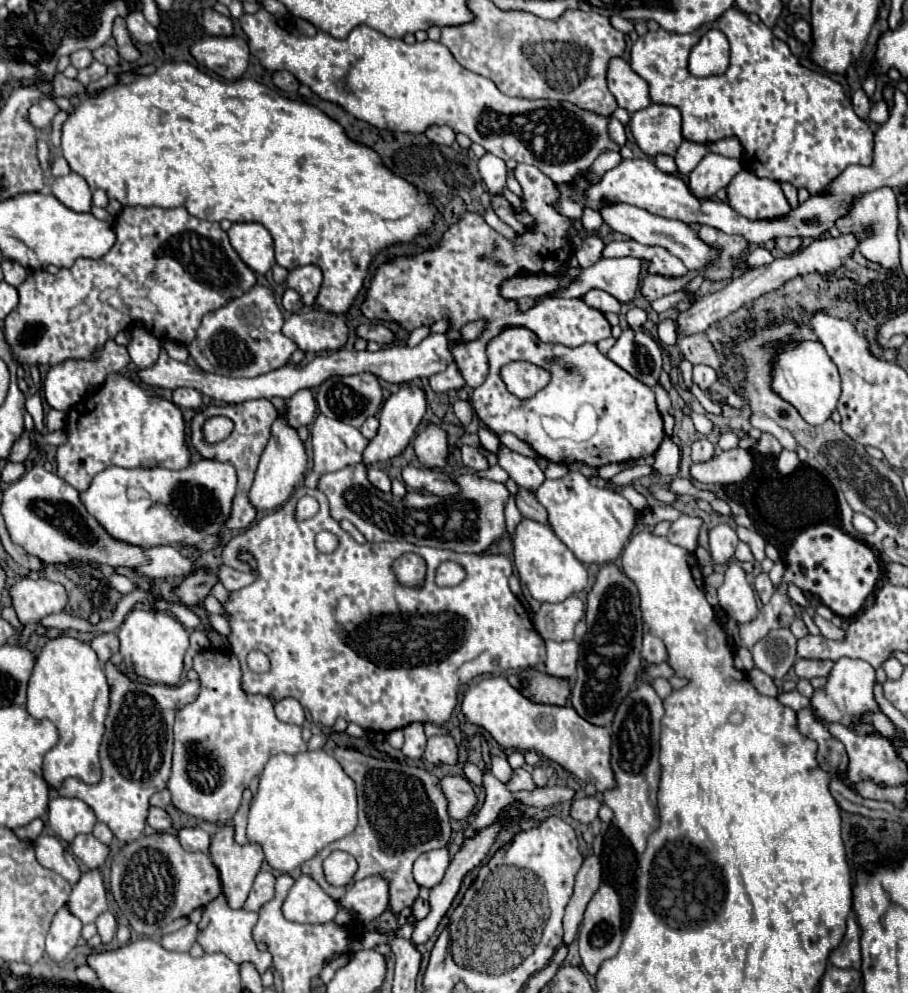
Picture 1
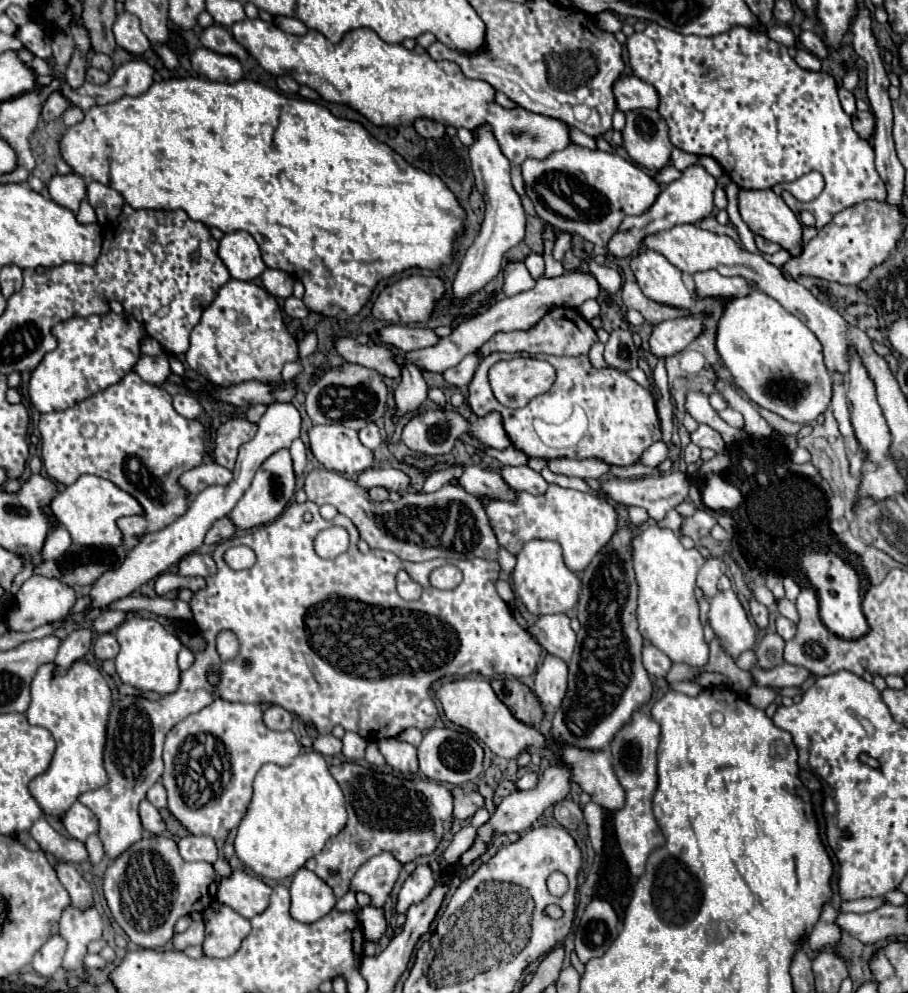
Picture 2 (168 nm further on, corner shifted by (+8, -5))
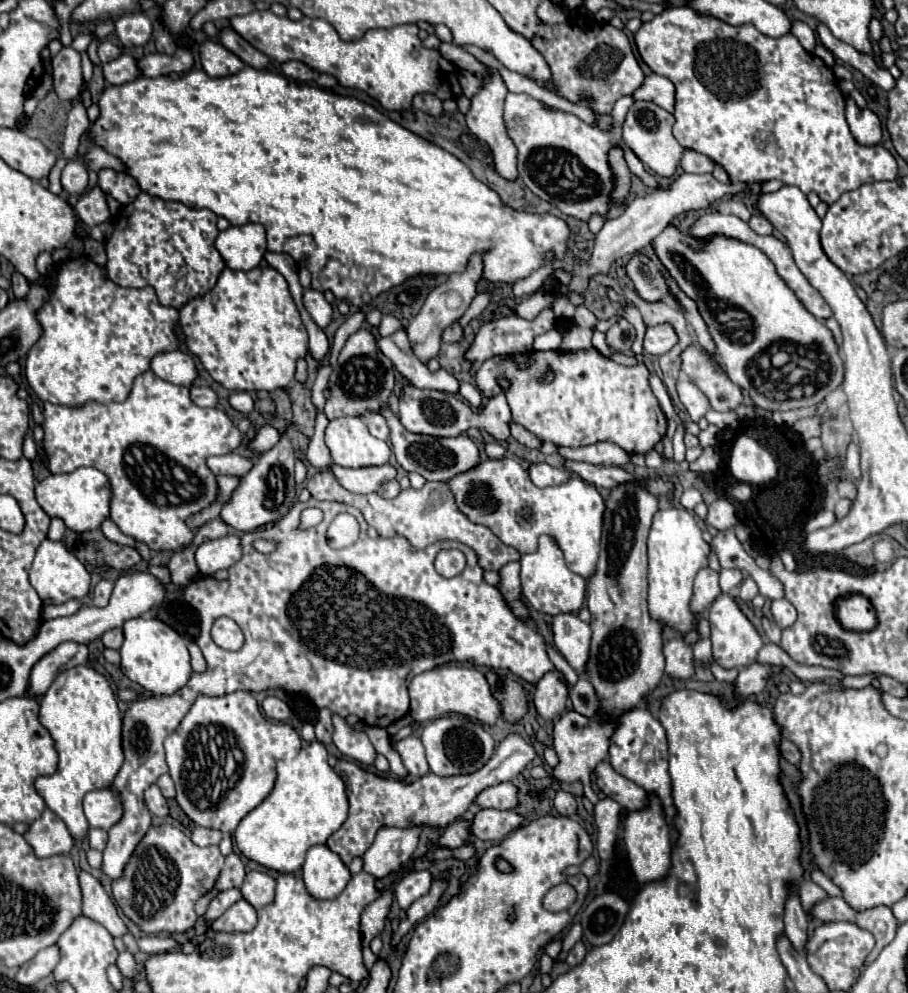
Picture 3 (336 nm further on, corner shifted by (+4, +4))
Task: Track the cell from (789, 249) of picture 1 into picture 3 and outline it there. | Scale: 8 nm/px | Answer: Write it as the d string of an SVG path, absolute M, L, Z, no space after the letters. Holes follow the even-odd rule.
M752 215L752 219L750 219L750 227L756 231L756 233L762 233L762 235L766 235L766 233L772 233L772 223L764 217L764 215Z

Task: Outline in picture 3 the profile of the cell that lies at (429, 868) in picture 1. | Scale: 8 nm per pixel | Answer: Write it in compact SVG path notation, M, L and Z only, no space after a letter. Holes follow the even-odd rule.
M414 871L408 873L394 889L396 901L402 909L408 909L416 899L420 899L422 895L426 895L430 891L432 885L432 877L428 871Z

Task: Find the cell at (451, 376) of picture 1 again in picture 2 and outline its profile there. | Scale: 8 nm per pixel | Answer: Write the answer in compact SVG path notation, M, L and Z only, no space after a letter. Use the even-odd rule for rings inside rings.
M470 354L470 356L466 356L458 366L448 368L442 376L444 376L444 380L446 380L448 384L458 386L458 388L464 388L464 386L470 384L470 380L472 380L472 376L474 376L474 372L476 372L478 362L480 362L478 354Z

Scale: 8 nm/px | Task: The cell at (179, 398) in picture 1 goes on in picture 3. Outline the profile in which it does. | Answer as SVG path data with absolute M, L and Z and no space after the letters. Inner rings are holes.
M192 387L190 399L200 407L216 407L218 403L218 395L210 387Z

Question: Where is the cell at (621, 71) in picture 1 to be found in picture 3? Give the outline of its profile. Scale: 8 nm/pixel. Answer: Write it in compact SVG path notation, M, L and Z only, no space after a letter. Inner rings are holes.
M652 73L650 77L646 77L644 85L634 91L634 97L652 101L670 113L674 111L674 83L662 75Z

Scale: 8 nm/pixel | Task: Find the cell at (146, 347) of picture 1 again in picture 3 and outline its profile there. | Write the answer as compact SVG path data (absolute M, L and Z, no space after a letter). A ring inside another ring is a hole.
M170 351L156 355L152 359L152 371L164 381L184 387L192 387L194 379L198 377L194 357L186 351Z

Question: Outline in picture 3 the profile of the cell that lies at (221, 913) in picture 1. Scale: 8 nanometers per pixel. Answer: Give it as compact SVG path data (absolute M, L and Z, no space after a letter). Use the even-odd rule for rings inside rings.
M240 899L234 903L222 917L212 923L212 931L250 931L256 925L256 909L246 901Z

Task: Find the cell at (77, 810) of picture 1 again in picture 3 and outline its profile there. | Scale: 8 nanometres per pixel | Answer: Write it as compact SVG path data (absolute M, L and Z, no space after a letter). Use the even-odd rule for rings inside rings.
M116 787L92 791L84 797L84 813L90 827L110 829L122 817L122 799Z

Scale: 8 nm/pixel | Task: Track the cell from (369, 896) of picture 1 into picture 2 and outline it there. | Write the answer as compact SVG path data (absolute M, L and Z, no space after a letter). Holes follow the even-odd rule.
M378 854L358 868L350 882L350 890L364 892L370 896L370 906L382 908L400 874L400 868L400 862L394 860L392 854Z

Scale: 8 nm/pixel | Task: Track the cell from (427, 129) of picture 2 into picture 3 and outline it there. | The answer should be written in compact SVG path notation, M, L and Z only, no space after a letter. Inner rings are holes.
M432 93L416 95L416 97L414 97L414 107L420 109L420 111L430 113L430 115L434 115L434 117L442 115L442 101L440 101L436 95L432 95Z

